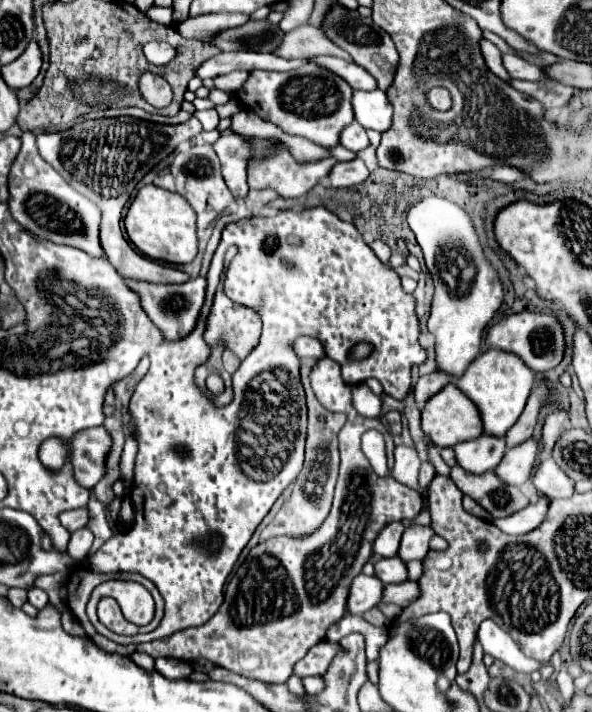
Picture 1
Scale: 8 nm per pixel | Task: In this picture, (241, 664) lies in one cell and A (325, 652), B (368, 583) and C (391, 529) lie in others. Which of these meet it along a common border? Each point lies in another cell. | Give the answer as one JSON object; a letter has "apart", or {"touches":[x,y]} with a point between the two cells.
{"A":{"touches":[306,654]},"B":{"touches":[348,592]},"C":{"touches":[382,529]}}

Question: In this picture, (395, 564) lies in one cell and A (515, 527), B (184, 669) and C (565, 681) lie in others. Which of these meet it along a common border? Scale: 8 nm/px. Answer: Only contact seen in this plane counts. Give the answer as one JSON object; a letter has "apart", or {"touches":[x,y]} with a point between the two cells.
{"A":"apart","B":"apart","C":"apart"}

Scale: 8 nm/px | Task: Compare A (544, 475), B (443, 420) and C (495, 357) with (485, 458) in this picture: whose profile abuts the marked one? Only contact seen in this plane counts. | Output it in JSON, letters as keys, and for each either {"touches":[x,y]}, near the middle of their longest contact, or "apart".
{"A":"apart","B":{"touches":[468,440]},"C":{"touches":[494,435]}}

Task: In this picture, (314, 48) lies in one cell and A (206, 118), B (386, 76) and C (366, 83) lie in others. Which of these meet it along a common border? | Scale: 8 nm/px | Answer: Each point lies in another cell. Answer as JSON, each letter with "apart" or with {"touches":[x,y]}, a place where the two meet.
{"A":"apart","B":{"touches":[336,44]},"C":{"touches":[331,55]}}

